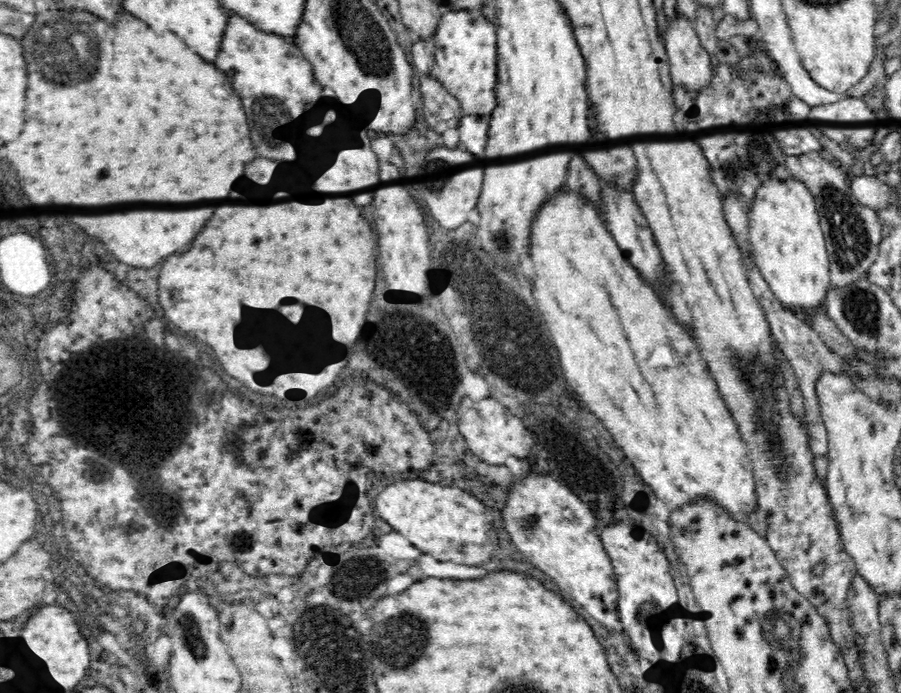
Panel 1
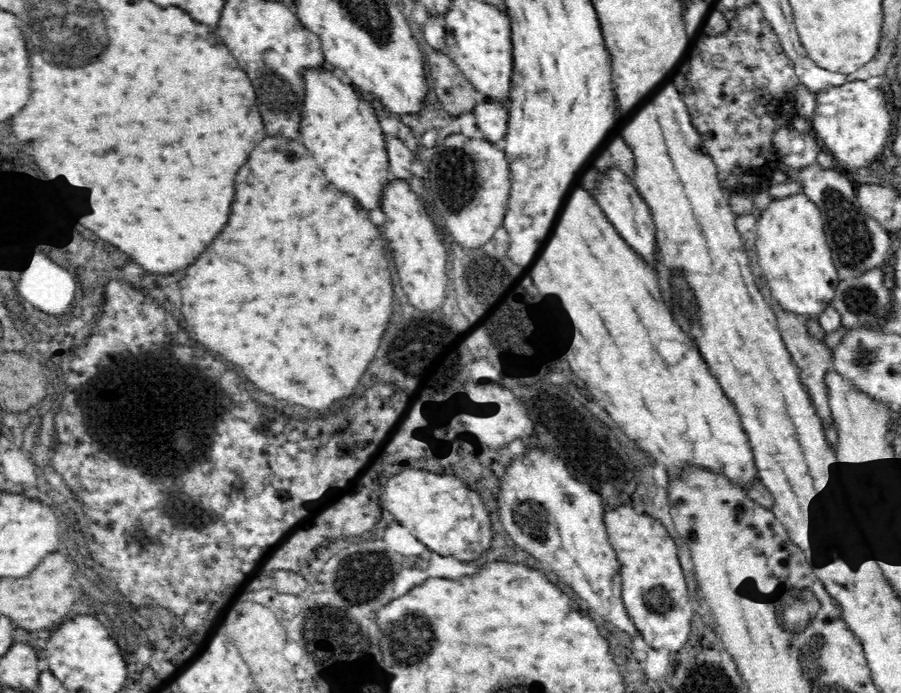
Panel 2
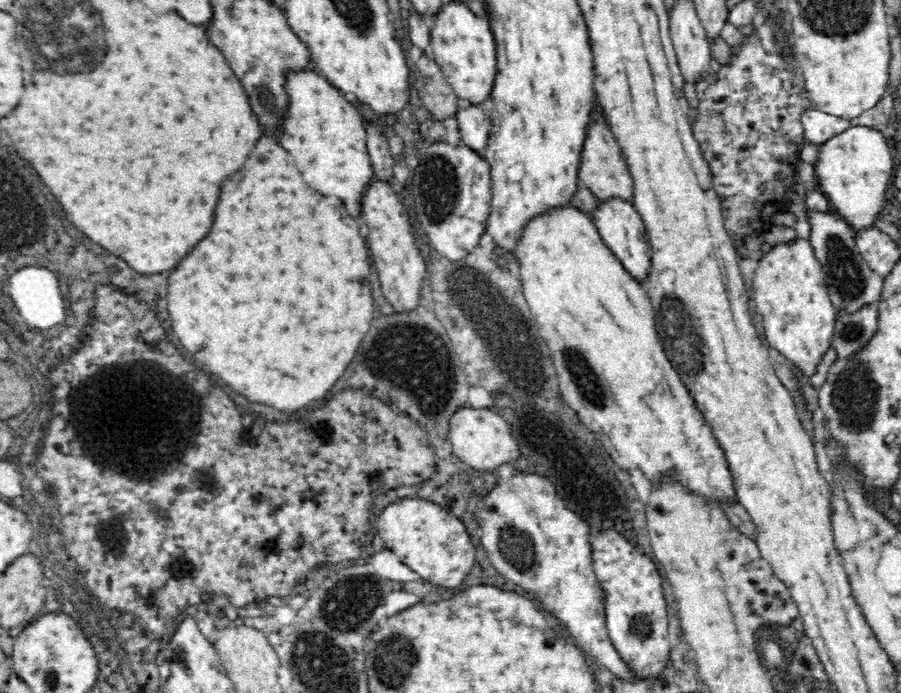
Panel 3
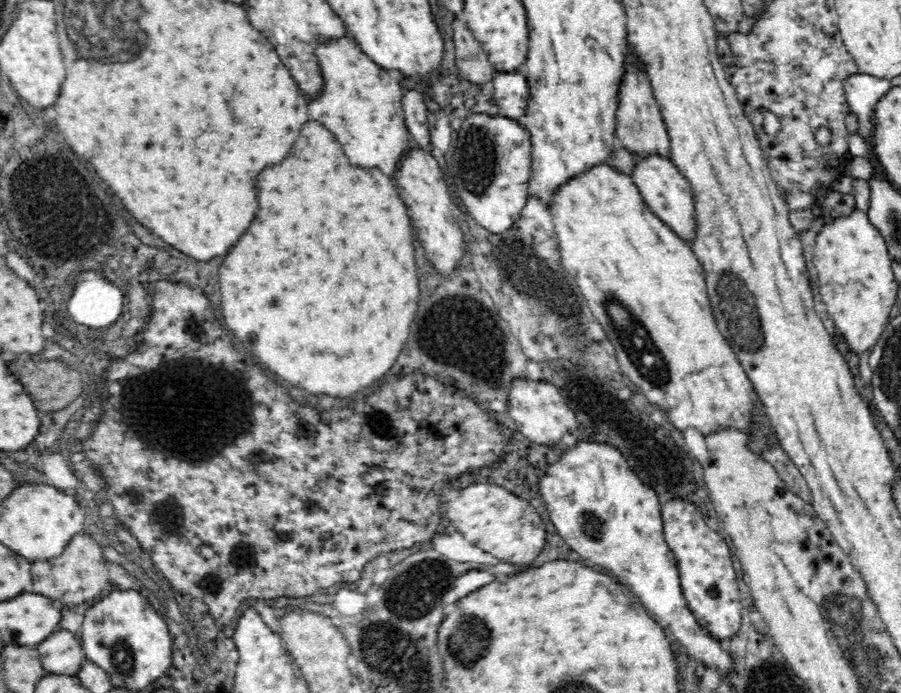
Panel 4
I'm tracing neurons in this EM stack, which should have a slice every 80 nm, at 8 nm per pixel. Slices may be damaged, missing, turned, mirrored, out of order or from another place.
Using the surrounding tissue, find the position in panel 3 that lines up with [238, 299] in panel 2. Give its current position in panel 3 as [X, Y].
[221, 309]

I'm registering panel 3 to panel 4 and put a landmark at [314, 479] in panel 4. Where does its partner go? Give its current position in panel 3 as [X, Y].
[258, 485]

